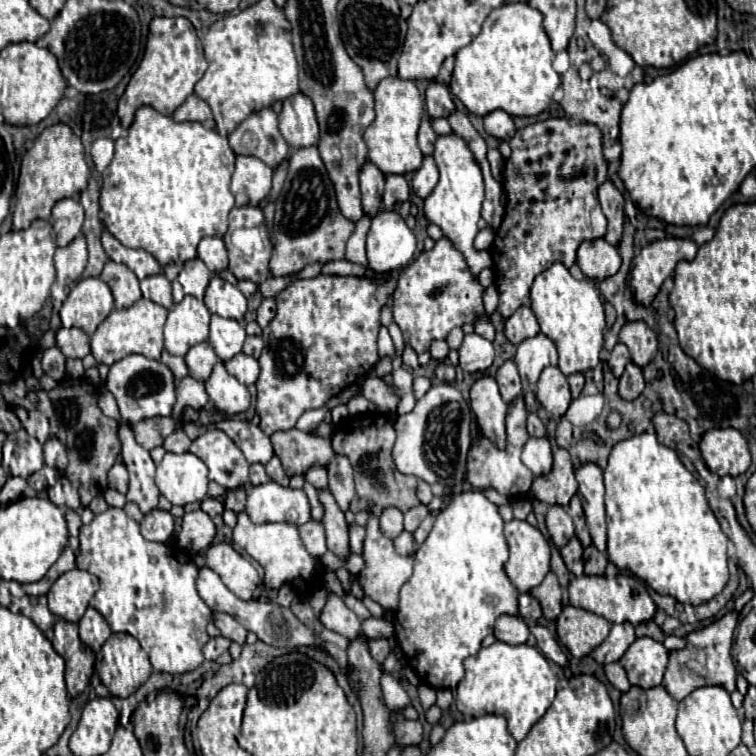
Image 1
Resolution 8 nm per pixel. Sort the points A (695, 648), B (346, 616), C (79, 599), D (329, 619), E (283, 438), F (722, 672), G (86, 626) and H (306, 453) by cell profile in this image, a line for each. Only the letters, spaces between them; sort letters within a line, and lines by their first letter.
A F
B D
C
E H
G

